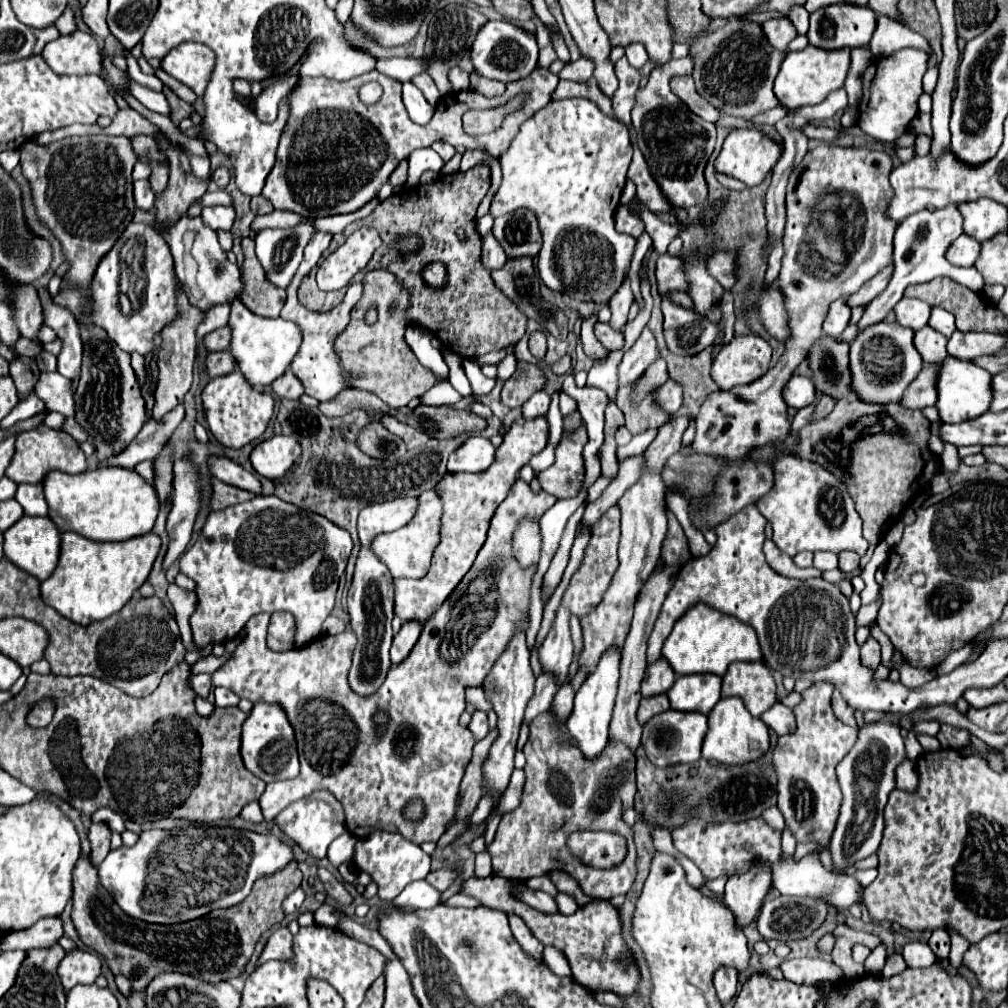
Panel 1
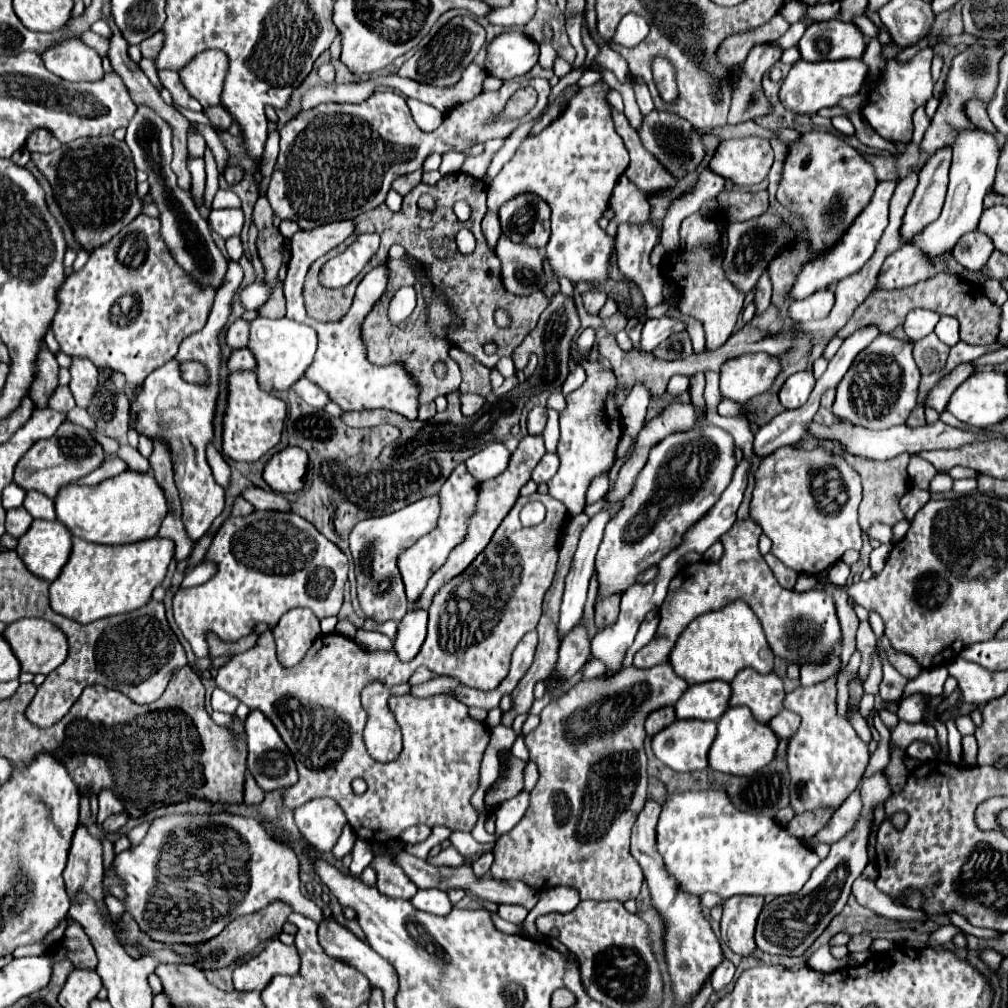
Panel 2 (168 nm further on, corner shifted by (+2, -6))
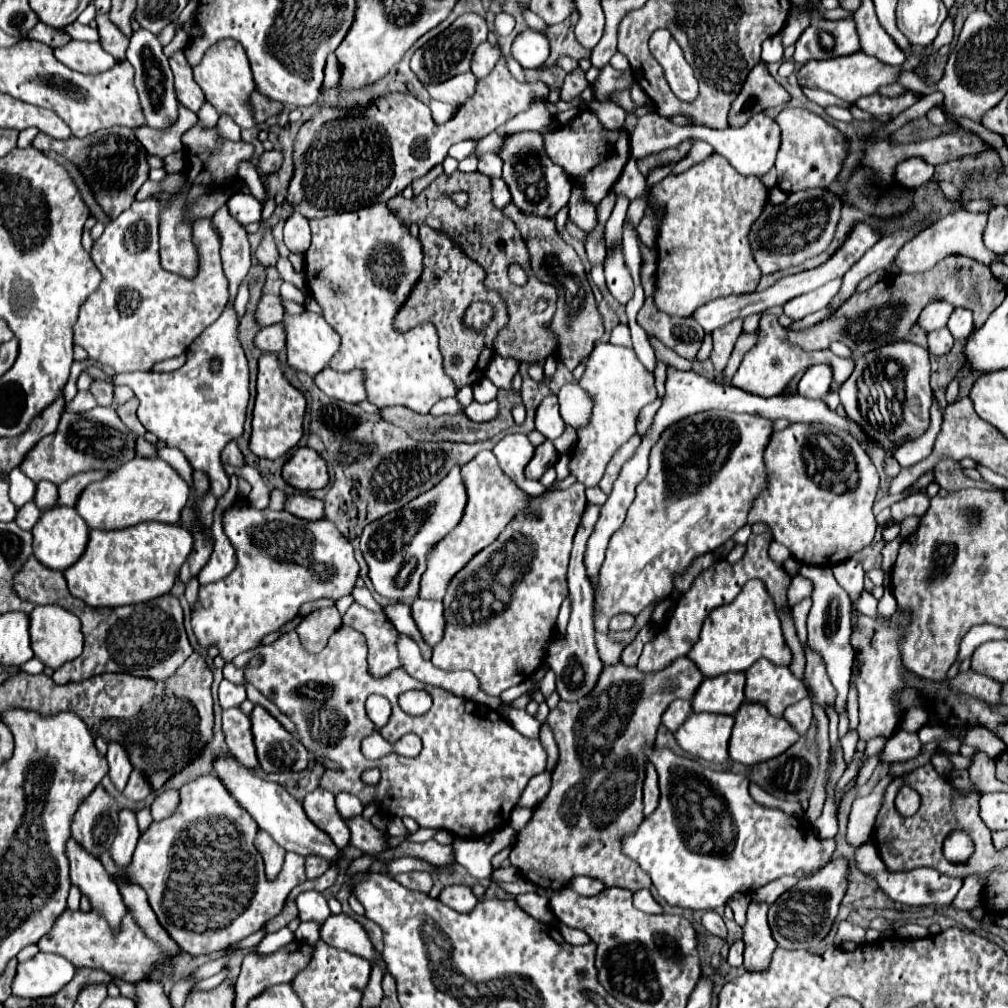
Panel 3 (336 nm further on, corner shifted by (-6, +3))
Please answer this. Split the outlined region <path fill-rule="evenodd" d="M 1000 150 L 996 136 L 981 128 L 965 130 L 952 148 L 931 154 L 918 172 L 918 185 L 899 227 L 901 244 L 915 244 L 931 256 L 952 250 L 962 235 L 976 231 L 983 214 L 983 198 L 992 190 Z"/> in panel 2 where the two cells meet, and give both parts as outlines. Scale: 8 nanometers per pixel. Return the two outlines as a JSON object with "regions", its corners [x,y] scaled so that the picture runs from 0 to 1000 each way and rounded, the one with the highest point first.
{"regions":[[[[973,127],[954,131],[944,144],[940,188],[932,216],[918,225],[903,242],[915,246],[924,254],[930,254],[944,248],[954,233],[968,229],[976,208],[975,196],[984,188],[987,180],[991,155],[992,149],[985,133]]],[[[936,146],[924,153],[918,160],[916,168],[911,171],[911,184],[905,193],[904,200],[900,202],[900,208],[896,215],[896,222],[892,225],[894,242],[903,242],[904,238],[918,228],[923,221],[932,216],[940,188],[940,174],[944,162],[944,147]]]]}

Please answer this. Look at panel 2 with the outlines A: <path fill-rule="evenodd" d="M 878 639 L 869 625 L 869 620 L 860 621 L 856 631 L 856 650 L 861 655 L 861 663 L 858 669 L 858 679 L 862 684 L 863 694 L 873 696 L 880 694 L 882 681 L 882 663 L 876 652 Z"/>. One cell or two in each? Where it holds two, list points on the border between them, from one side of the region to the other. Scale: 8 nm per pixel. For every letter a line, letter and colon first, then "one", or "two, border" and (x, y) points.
A: two, border (875, 651), (872, 654), (868, 675), (862, 684)

